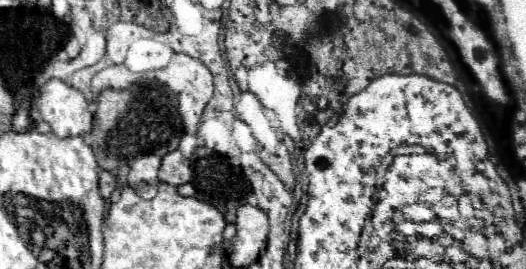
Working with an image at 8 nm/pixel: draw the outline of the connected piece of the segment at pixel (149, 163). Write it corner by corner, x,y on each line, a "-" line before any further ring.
144,154
132,162
132,168
128,174
128,184
144,200
150,200
156,196
158,168
160,168
160,158
154,154

